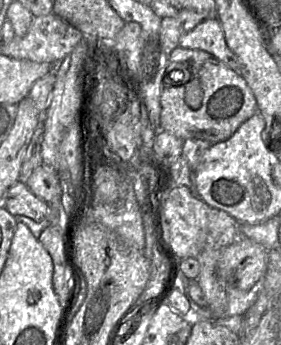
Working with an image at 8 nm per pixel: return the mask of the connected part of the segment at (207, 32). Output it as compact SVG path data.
M209 17L183 34L178 45L186 49L206 51L240 73L240 64L226 43L222 25L217 17Z

